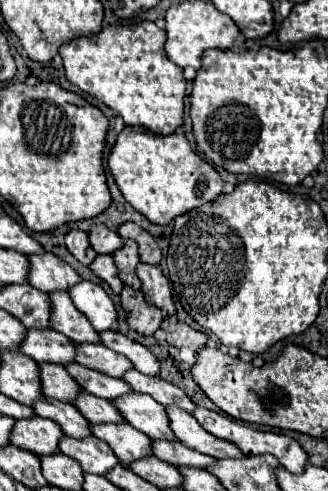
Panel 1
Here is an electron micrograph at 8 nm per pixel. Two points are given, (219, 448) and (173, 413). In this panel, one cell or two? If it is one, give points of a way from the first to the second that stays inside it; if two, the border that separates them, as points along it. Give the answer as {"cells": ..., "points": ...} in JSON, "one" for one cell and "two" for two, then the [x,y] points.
{"cells":"one","points":[[203,447]]}

